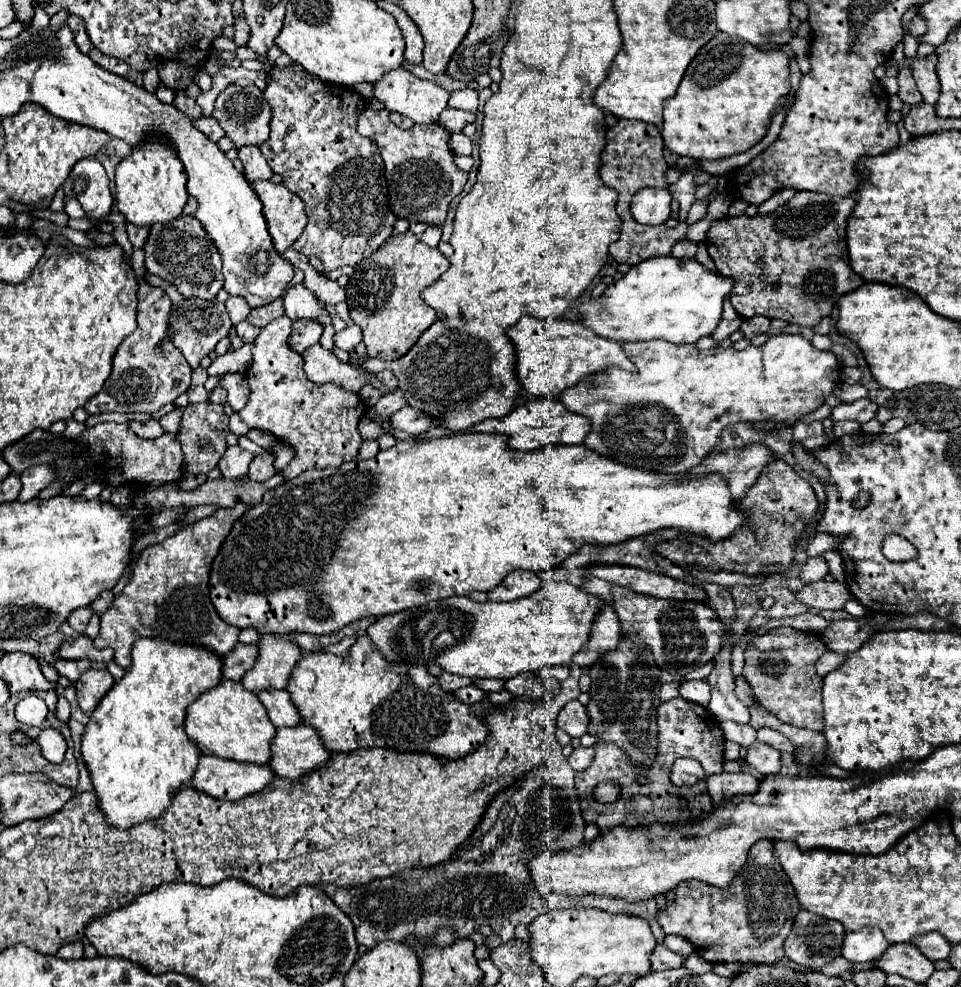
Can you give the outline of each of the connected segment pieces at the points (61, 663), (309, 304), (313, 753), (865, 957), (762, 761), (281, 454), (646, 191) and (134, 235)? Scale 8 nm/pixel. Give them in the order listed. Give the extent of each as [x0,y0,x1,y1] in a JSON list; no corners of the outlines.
[[54,660,80,682],[284,284,332,350],[268,724,330,780],[842,928,890,962],[746,742,782,774],[272,442,292,472],[632,188,670,226],[128,224,148,248]]

